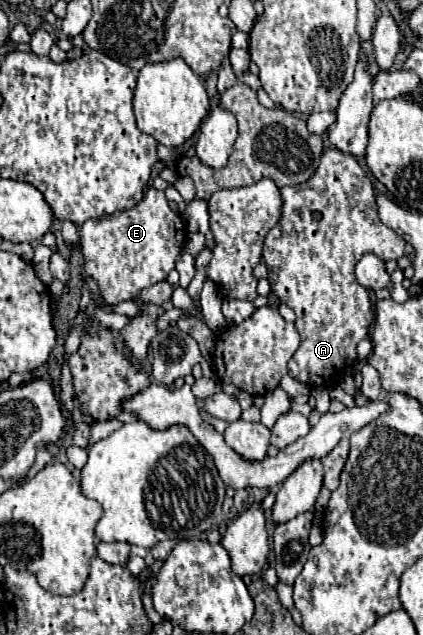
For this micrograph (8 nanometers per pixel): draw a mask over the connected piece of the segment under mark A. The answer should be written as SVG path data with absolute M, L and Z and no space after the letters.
M327 149L321 157L321 165L315 175L301 185L281 189L281 219L267 233L263 245L263 261L269 269L269 283L281 303L291 307L297 315L295 329L301 335L301 347L289 361L289 375L309 387L333 387L343 377L347 365L359 363L357 343L369 333L369 325L375 319L373 301L369 291L355 281L355 263L365 253L375 253L381 259L401 259L405 241L393 229L383 225L377 215L375 189L367 179L357 159L339 149Z

